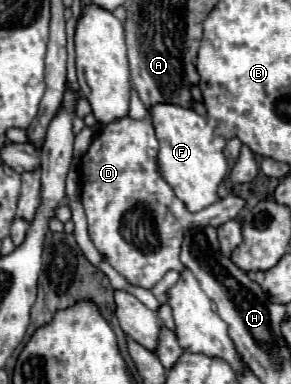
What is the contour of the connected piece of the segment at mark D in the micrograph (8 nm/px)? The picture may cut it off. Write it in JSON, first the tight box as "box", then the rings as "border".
{"box":[82,116,244,288],"border":[[[126,116],[106,124],[82,156],[82,172],[82,206],[94,246],[114,270],[142,288],[154,288],[168,270],[186,270],[180,262],[180,244],[188,228],[218,228],[244,208],[242,198],[228,194],[196,214],[186,210],[160,174],[158,140],[150,116],[144,120]]]}

